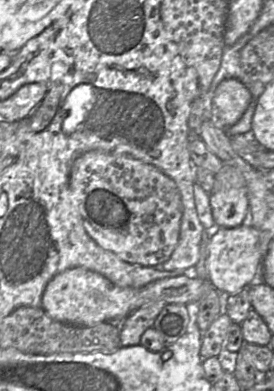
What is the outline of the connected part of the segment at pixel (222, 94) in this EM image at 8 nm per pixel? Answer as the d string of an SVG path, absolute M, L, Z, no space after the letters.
M234 78L224 79L217 86L212 100L212 120L219 120L226 127L236 124L251 102L251 93Z

